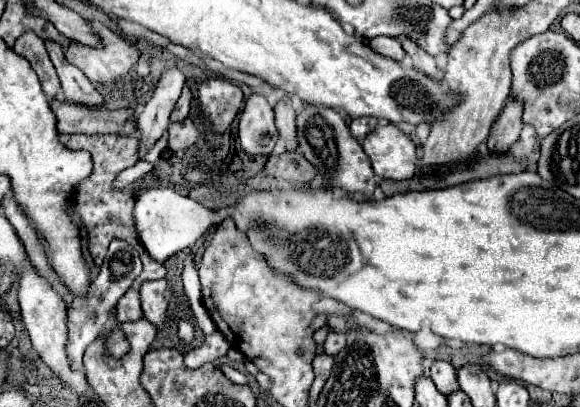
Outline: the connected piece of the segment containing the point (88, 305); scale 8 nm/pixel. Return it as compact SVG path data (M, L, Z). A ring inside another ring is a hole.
M113 240L109 250L107 250L107 256L101 264L101 272L99 276L93 280L91 288L89 288L89 294L83 296L83 298L73 298L71 302L71 308L69 308L69 314L67 314L67 320L69 320L69 342L67 342L67 354L73 362L73 368L81 370L83 368L83 352L85 348L99 338L99 332L103 330L103 324L107 322L111 310L115 308L117 300L127 292L127 288L133 284L133 280L139 276L141 272L141 260L139 260L139 254L137 250L127 244L125 240Z

